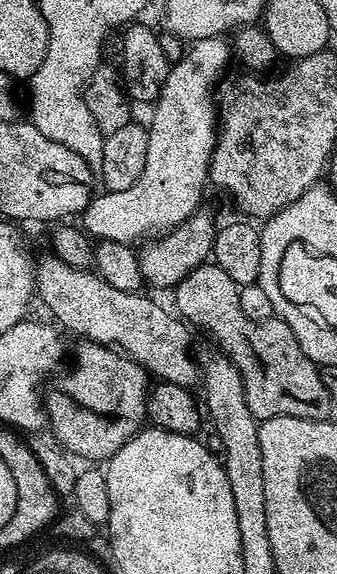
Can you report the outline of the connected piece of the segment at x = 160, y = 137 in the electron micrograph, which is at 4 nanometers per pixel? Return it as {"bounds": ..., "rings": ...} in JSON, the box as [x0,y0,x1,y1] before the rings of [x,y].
{"bounds":[81,36,233,246],"rings":[[[210,36],[209,38],[201,38],[194,41],[186,49],[184,57],[180,61],[172,63],[167,69],[167,77],[163,83],[163,89],[159,95],[159,99],[154,101],[153,108],[155,113],[151,116],[151,124],[147,128],[147,137],[149,138],[149,150],[145,150],[145,170],[141,170],[141,178],[137,178],[137,182],[133,186],[129,186],[129,190],[121,190],[120,192],[104,191],[103,196],[96,195],[91,200],[87,208],[81,213],[83,220],[82,227],[85,229],[87,236],[98,238],[99,240],[112,240],[113,242],[121,242],[132,246],[138,245],[140,242],[146,241],[148,238],[158,237],[164,232],[171,231],[179,224],[185,223],[190,216],[194,216],[200,211],[203,200],[203,187],[208,187],[209,173],[211,171],[211,155],[215,149],[215,141],[217,139],[217,104],[215,108],[215,88],[214,84],[223,76],[223,71],[227,68],[227,59],[231,60],[233,56],[232,49],[229,47],[226,39],[219,36]]]}

